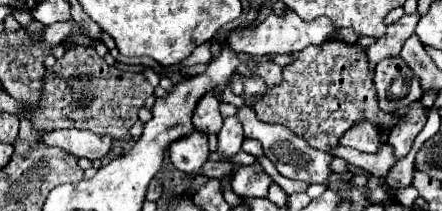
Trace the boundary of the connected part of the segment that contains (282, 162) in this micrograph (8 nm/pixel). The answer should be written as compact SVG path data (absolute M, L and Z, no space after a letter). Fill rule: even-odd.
M240 107L238 119L244 125L246 137L262 143L264 155L276 165L276 169L282 177L296 179L296 181L308 181L308 183L324 183L326 177L330 175L330 167L328 167L328 163L332 159L330 153L310 149L310 145L306 145L306 141L302 141L302 137L290 133L290 129L286 129L284 125L268 125L268 123L258 121L256 113L250 107Z

